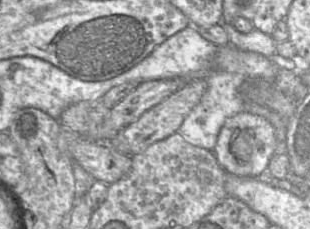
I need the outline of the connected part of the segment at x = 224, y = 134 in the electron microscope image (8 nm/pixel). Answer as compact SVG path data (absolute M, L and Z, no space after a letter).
M240 112L224 122L213 152L220 166L228 173L245 177L264 177L275 147L272 124L262 116Z

